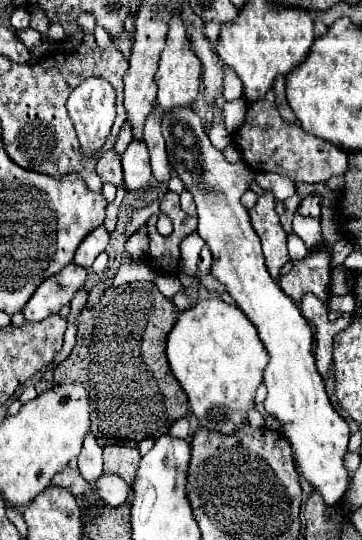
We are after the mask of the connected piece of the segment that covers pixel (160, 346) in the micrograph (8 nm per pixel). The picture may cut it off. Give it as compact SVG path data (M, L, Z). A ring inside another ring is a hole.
M136 281L126 283L116 289L106 289L100 303L92 309L82 309L78 315L78 341L66 361L56 367L56 383L84 383L90 395L92 411L92 433L94 437L108 439L130 439L142 441L146 437L158 439L168 433L174 421L188 415L188 397L180 387L178 379L172 375L166 359L166 337L172 331L180 311L166 299L154 283Z

